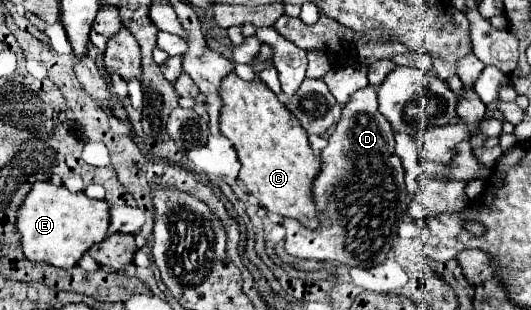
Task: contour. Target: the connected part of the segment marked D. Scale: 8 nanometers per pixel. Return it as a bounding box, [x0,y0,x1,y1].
[283,85,407,267]

